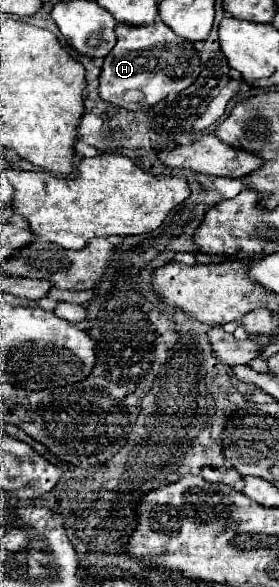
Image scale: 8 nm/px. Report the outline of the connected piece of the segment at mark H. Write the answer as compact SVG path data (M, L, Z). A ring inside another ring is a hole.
M156 20L150 26L126 26L118 24L116 46L104 58L100 74L100 98L126 108L126 110L146 110L172 92L182 92L200 74L200 58L192 42L176 36L166 24Z

